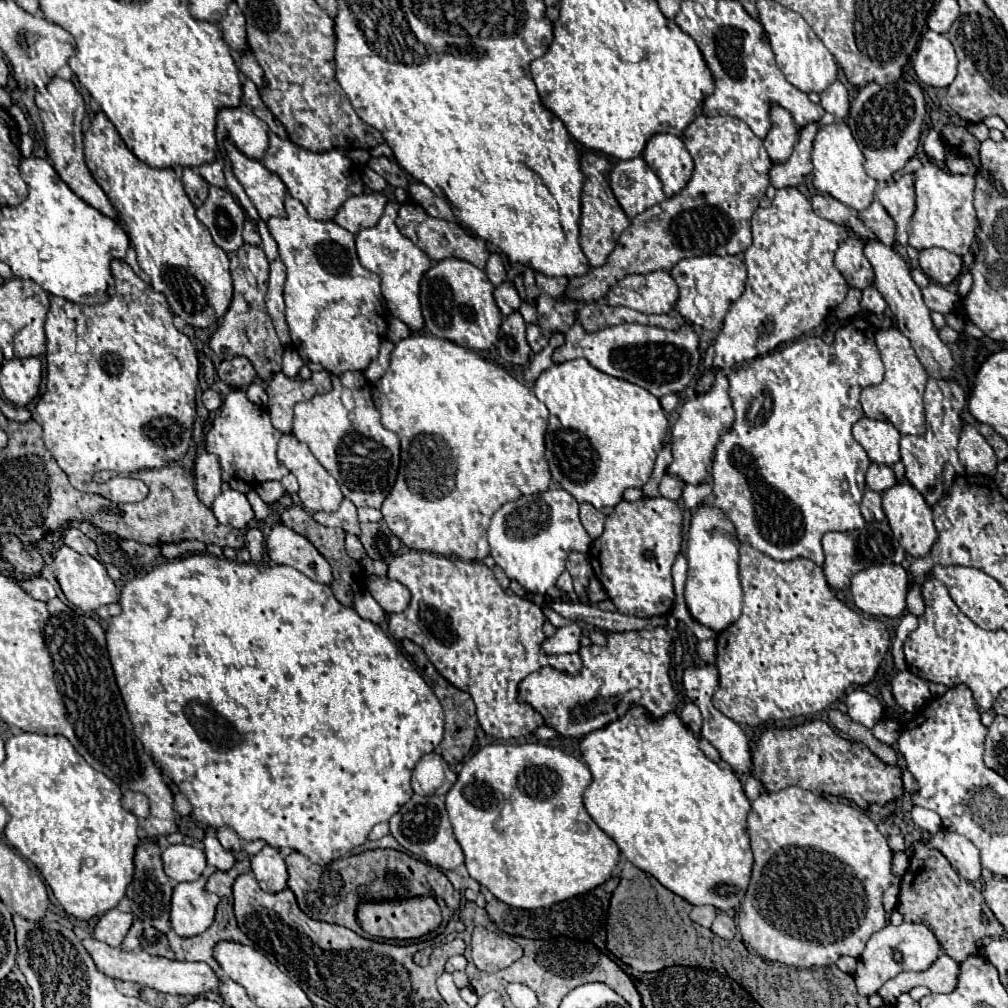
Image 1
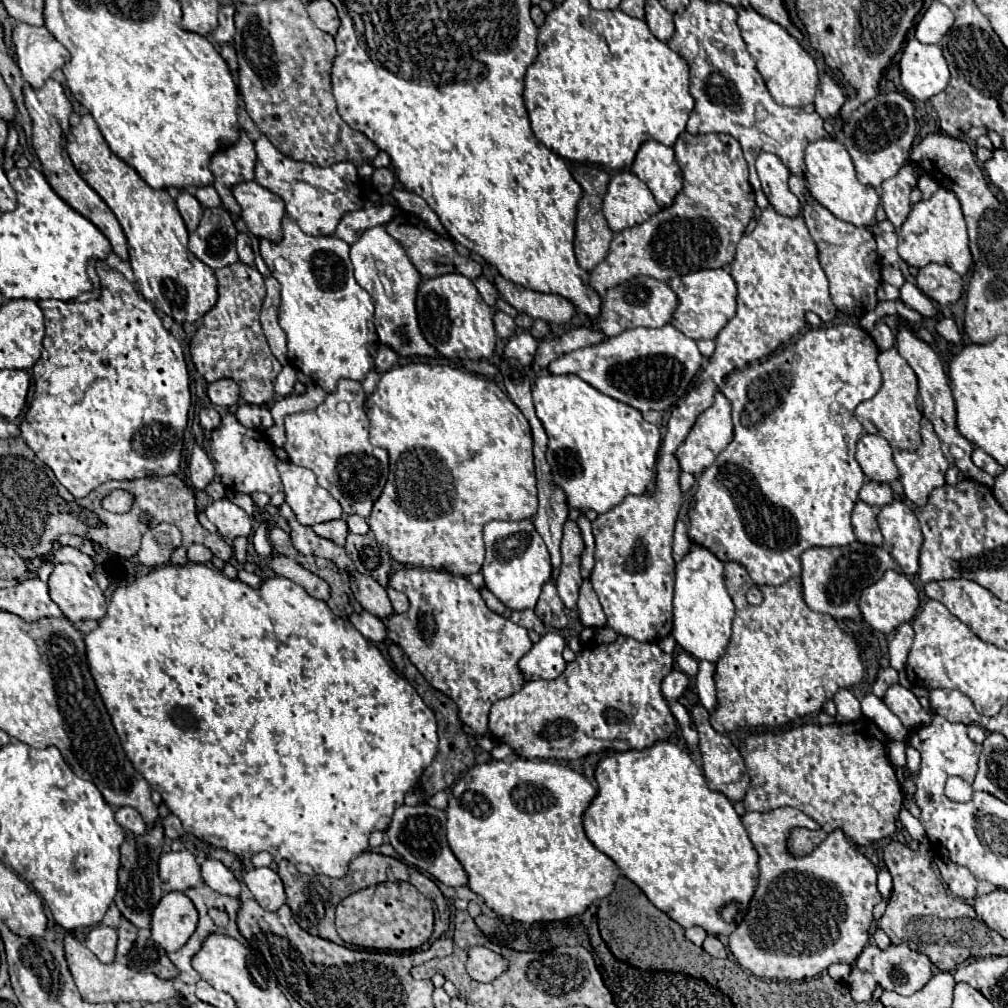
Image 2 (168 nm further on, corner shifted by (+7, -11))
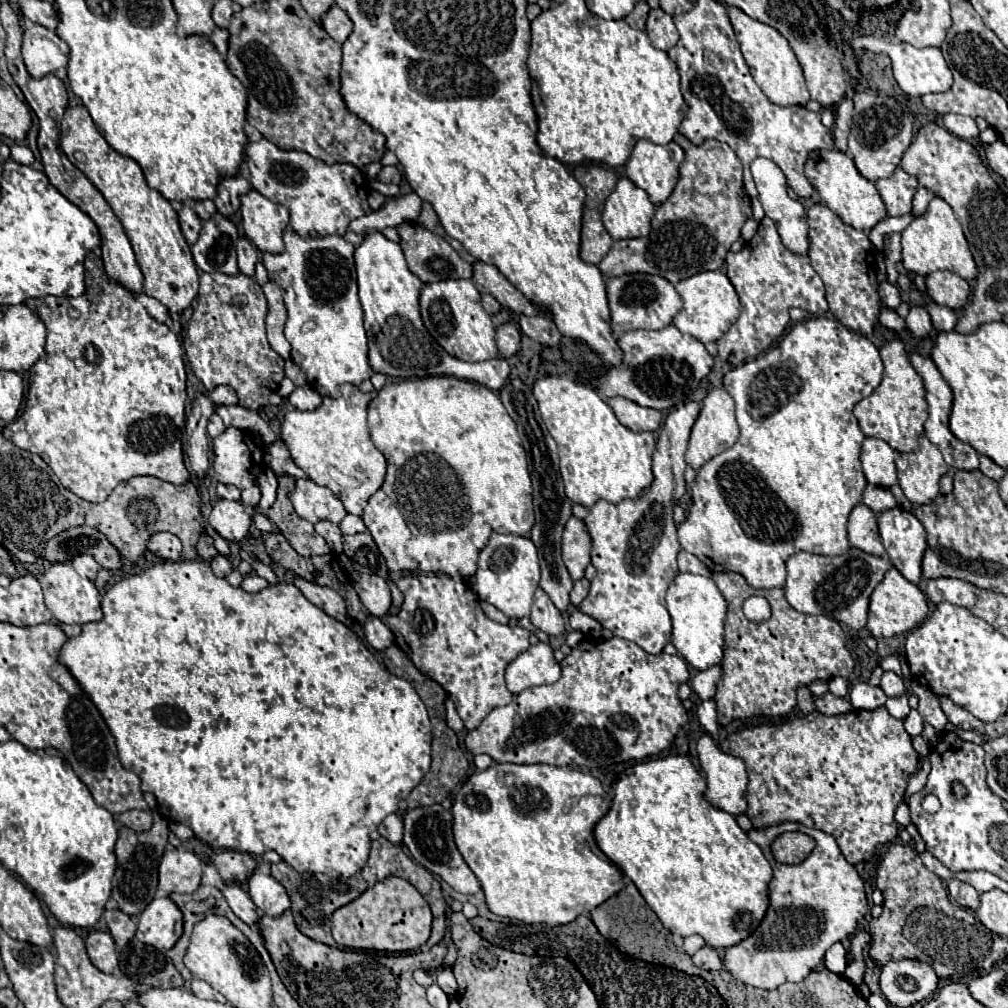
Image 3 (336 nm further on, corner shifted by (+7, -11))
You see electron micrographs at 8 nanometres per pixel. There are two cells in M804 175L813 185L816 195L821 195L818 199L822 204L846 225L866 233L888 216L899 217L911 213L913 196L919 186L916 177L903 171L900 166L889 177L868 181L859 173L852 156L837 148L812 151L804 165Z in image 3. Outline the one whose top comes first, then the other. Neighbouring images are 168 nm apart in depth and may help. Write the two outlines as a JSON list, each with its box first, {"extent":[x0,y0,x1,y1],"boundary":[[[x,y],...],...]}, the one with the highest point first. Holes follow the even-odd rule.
[{"extent":[804,148,888,233],"boundary":[[[837,148],[812,151],[804,165],[804,175],[813,185],[816,195],[821,195],[821,198],[818,197],[819,201],[841,218],[843,223],[857,231],[868,233],[877,223],[888,217],[885,203],[874,182],[861,176],[848,152]]]},{"extent":[874,166,919,217],"boundary":[[[900,166],[893,175],[874,182],[889,217],[899,217],[911,213],[912,201],[919,183],[916,177],[903,171]]]}]

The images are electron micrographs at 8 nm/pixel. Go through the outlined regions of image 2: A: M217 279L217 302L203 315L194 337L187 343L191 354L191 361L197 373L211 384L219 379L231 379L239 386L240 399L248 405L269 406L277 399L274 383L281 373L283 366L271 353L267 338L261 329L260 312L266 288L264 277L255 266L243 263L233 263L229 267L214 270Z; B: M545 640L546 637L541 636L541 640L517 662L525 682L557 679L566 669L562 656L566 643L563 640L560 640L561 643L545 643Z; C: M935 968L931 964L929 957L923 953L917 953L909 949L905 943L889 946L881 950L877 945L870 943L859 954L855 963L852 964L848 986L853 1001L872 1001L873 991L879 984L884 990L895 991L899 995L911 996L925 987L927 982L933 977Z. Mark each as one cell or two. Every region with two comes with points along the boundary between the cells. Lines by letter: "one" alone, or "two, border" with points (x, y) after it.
A: one
B: one
C: one

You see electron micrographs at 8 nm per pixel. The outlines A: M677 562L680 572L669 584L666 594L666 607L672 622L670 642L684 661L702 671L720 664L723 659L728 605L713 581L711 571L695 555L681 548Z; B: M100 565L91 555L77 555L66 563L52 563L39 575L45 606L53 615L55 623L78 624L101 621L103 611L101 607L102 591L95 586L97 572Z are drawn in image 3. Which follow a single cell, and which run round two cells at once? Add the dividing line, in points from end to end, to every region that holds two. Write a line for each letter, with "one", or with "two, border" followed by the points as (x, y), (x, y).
A: two, border (680, 572), (688, 571), (711, 578)
B: two, border (70, 562), (70, 565), (81, 576), (93, 582)

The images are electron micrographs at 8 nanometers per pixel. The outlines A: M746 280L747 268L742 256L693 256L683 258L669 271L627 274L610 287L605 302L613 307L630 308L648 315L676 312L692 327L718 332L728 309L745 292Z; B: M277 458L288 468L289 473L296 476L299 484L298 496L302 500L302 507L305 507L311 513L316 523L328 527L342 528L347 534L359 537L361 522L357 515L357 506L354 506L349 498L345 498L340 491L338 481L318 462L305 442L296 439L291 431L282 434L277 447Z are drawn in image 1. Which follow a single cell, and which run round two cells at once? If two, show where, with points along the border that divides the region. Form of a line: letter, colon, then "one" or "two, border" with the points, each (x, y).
A: two, border (669, 271), (678, 290), (674, 311)
B: two, border (344, 496), (334, 511), (319, 510), (311, 513)

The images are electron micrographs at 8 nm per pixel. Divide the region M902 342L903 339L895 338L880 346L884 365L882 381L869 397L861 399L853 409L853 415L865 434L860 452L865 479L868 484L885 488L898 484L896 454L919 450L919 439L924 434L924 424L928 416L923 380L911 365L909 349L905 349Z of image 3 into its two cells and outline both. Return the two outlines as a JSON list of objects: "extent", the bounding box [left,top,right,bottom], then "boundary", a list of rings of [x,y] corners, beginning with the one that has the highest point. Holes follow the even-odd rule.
[{"extent":[853,338,928,454],"boundary":[[[895,338],[880,346],[884,365],[882,381],[869,397],[861,399],[853,409],[853,415],[865,436],[882,439],[898,454],[919,450],[919,439],[924,434],[924,424],[928,416],[923,380],[911,365],[909,349],[905,349],[902,342],[903,339]]]},{"extent":[860,436,898,488],"boundary":[[[865,436],[860,460],[868,484],[885,488],[898,484],[896,454],[897,452],[882,439]]]}]

